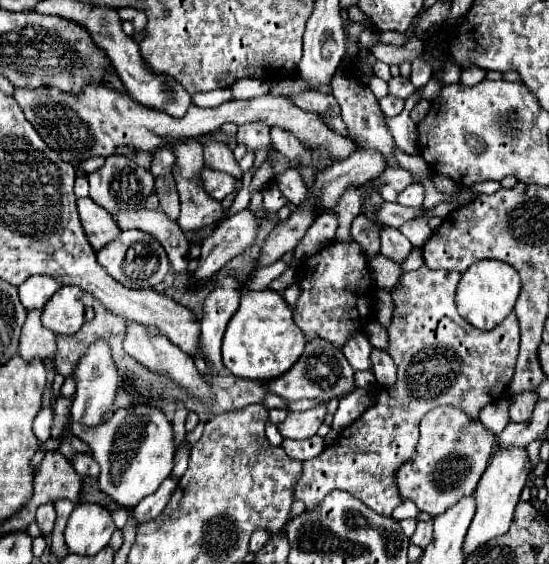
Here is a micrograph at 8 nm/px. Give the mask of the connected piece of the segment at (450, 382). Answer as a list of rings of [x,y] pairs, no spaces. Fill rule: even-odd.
[[[420,268],[416,272],[406,272],[402,276],[400,286],[392,292],[394,300],[394,320],[388,326],[390,346],[388,354],[398,366],[398,382],[392,388],[376,386],[376,402],[370,406],[356,422],[340,432],[340,440],[336,446],[326,446],[318,458],[304,462],[302,476],[294,486],[296,500],[302,500],[308,510],[318,506],[326,494],[332,490],[346,490],[352,496],[360,498],[366,506],[382,516],[390,516],[392,510],[402,502],[398,488],[394,484],[396,470],[414,456],[414,448],[418,444],[418,424],[426,412],[436,406],[452,404],[466,414],[478,418],[480,408],[494,402],[502,396],[506,386],[510,384],[516,368],[518,346],[520,346],[520,326],[516,314],[510,314],[500,326],[492,330],[492,334],[484,334],[474,326],[466,324],[464,318],[456,310],[454,294],[460,282],[460,272],[446,270],[430,270]]]

